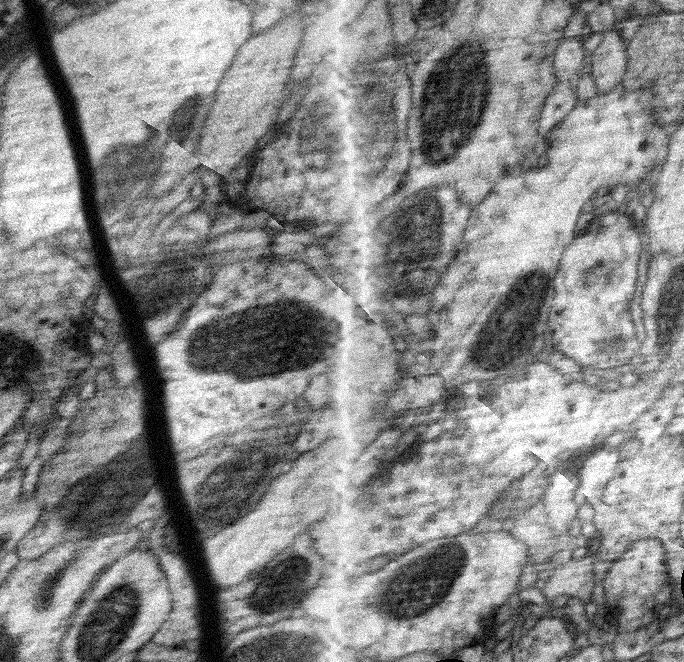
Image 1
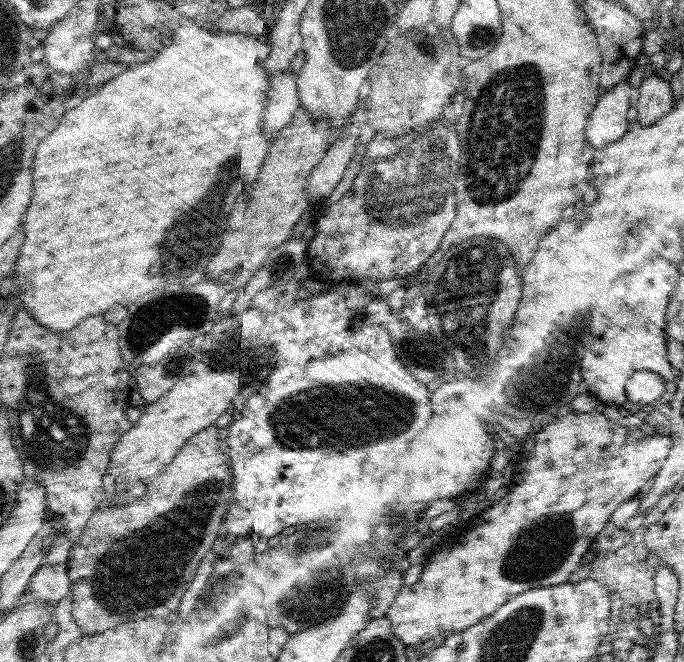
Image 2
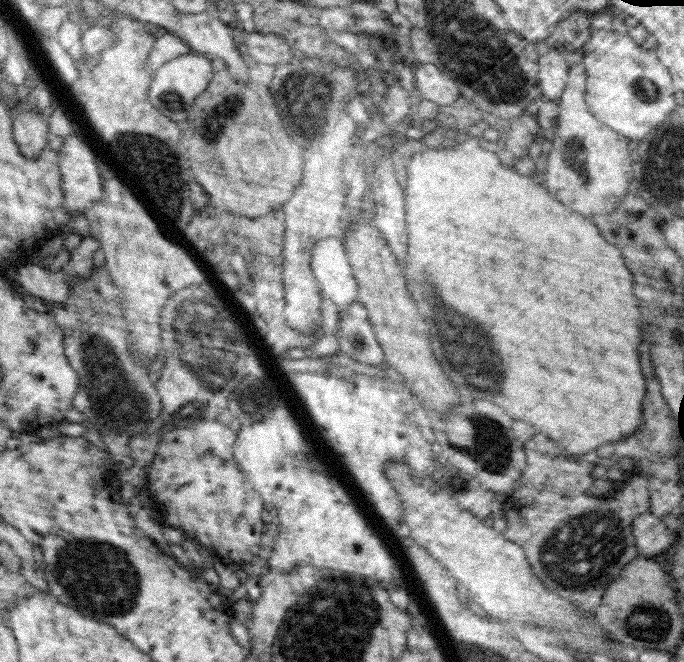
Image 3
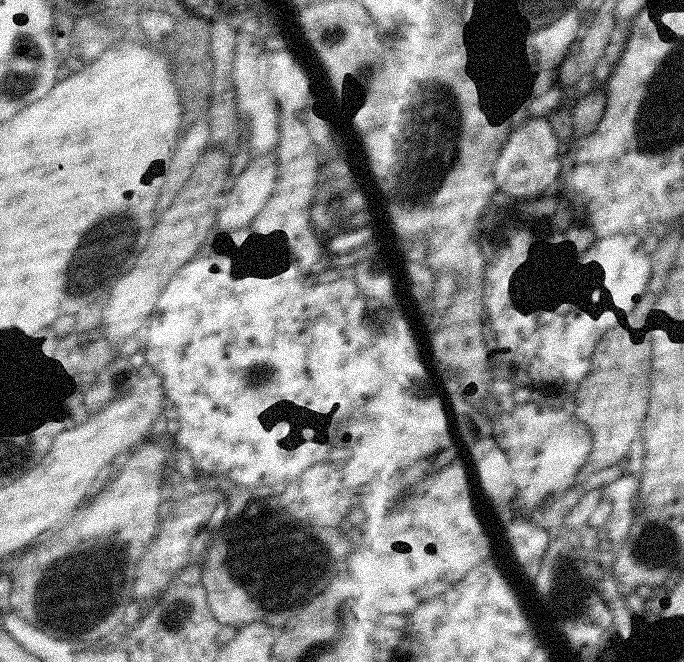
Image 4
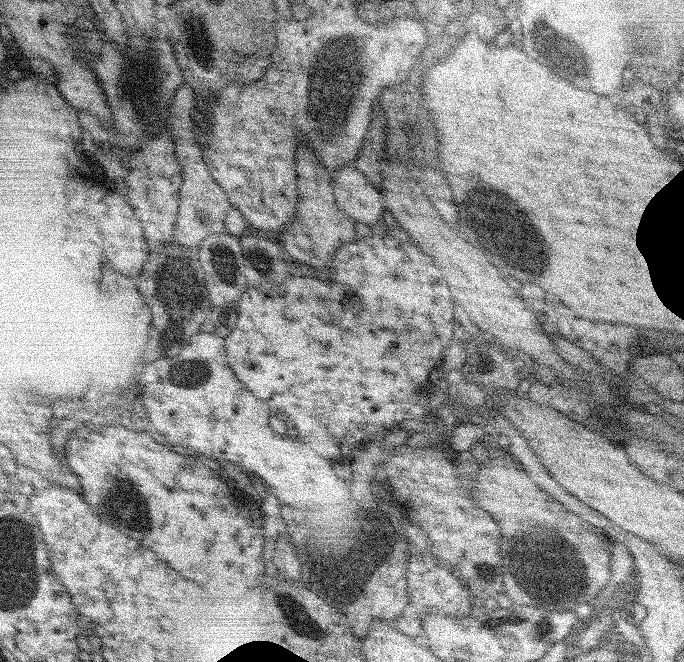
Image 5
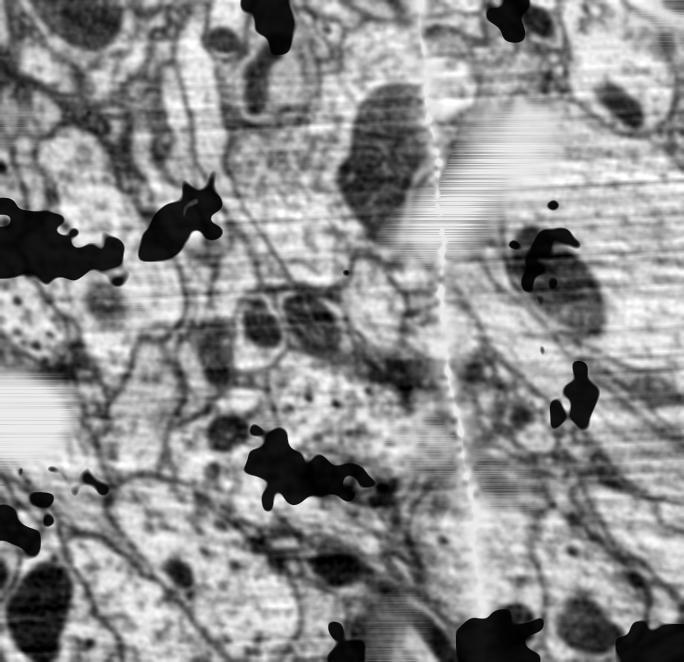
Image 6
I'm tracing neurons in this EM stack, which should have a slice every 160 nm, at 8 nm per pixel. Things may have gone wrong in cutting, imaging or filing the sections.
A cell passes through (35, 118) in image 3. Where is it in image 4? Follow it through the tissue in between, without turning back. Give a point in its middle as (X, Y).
(588, 112)

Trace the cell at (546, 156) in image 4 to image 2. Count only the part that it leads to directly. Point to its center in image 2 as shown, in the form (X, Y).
(607, 122)

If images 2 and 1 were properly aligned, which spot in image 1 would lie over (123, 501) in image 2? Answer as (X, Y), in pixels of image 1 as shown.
(86, 428)

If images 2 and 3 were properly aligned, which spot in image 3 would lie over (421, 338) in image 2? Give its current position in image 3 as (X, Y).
(255, 379)

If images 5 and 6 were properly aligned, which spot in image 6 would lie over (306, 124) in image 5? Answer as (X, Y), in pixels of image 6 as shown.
(352, 180)

